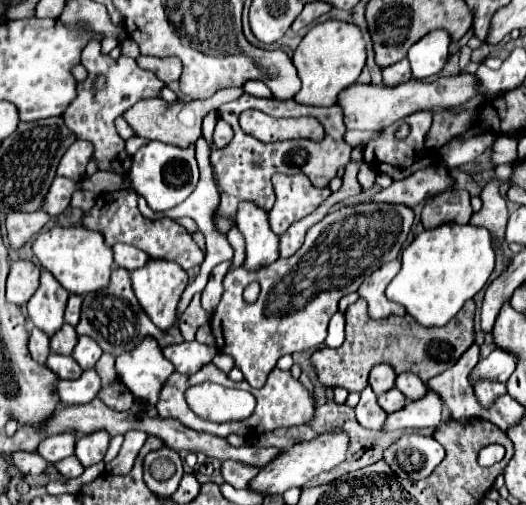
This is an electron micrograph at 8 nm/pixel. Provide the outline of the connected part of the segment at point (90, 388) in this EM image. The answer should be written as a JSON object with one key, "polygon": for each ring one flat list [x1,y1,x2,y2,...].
{"polygon":[[88,369,82,373,80,379,76,381,56,381,56,395,64,405,82,405,88,403,96,397,100,389,100,377,94,369]]}

